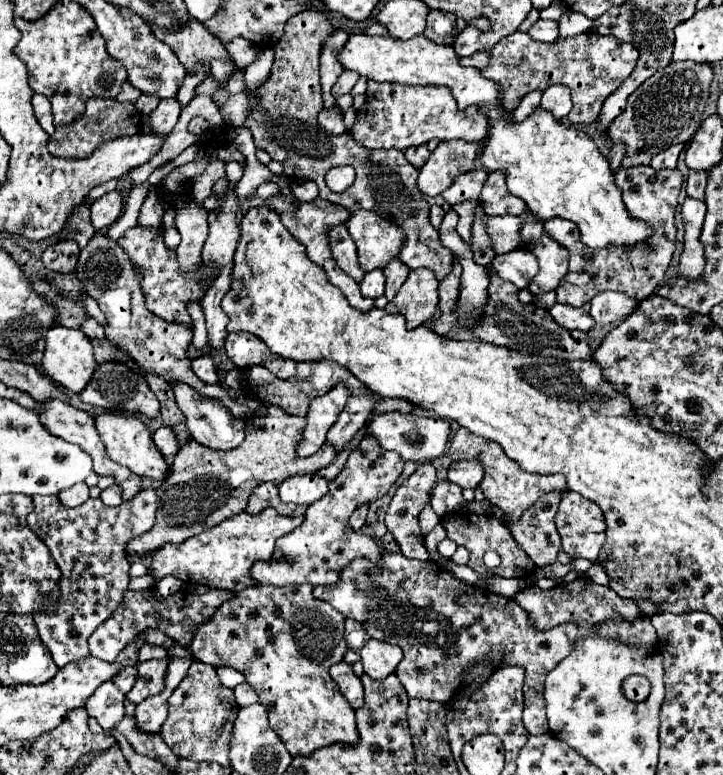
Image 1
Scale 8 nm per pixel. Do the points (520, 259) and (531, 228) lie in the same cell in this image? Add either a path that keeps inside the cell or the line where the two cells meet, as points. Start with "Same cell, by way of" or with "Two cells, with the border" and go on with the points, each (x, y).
Two cells, with the border (520, 248), (532, 251), (536, 255), (536, 258), (539, 262), (539, 272), (537, 273), (537, 276), (531, 281), (531, 284), (528, 286), (528, 288)

